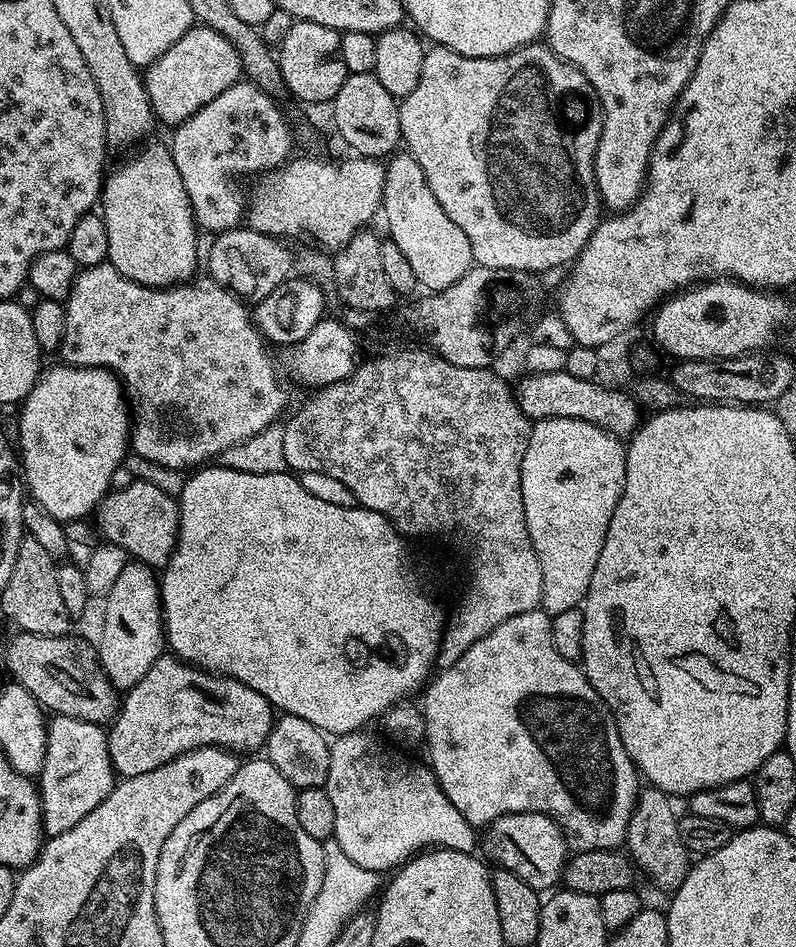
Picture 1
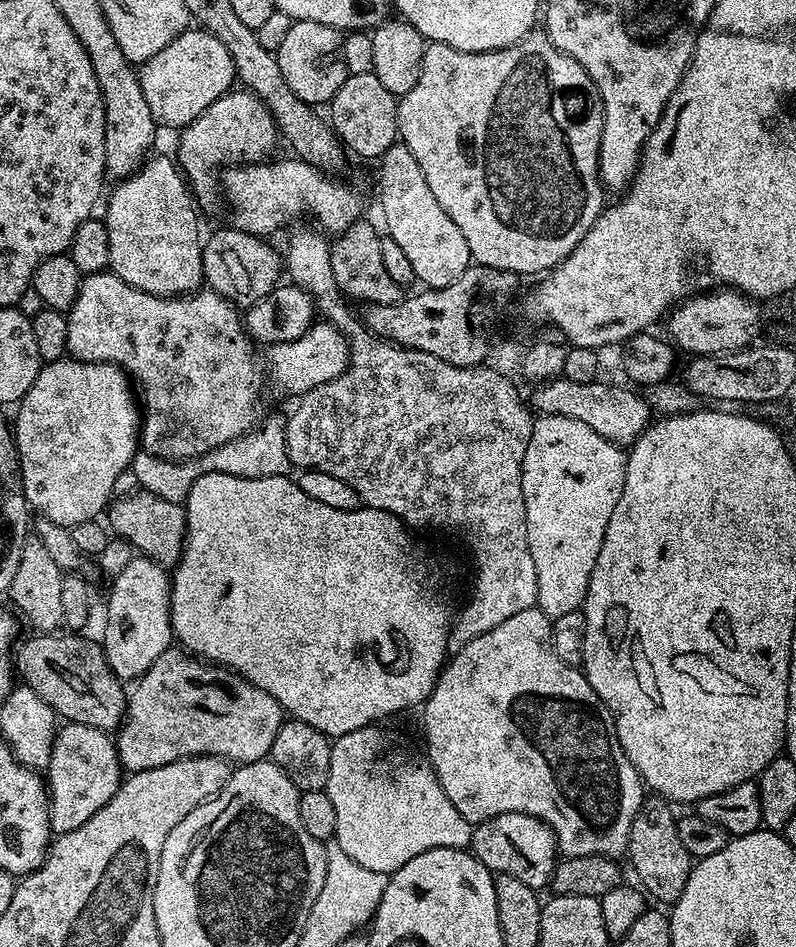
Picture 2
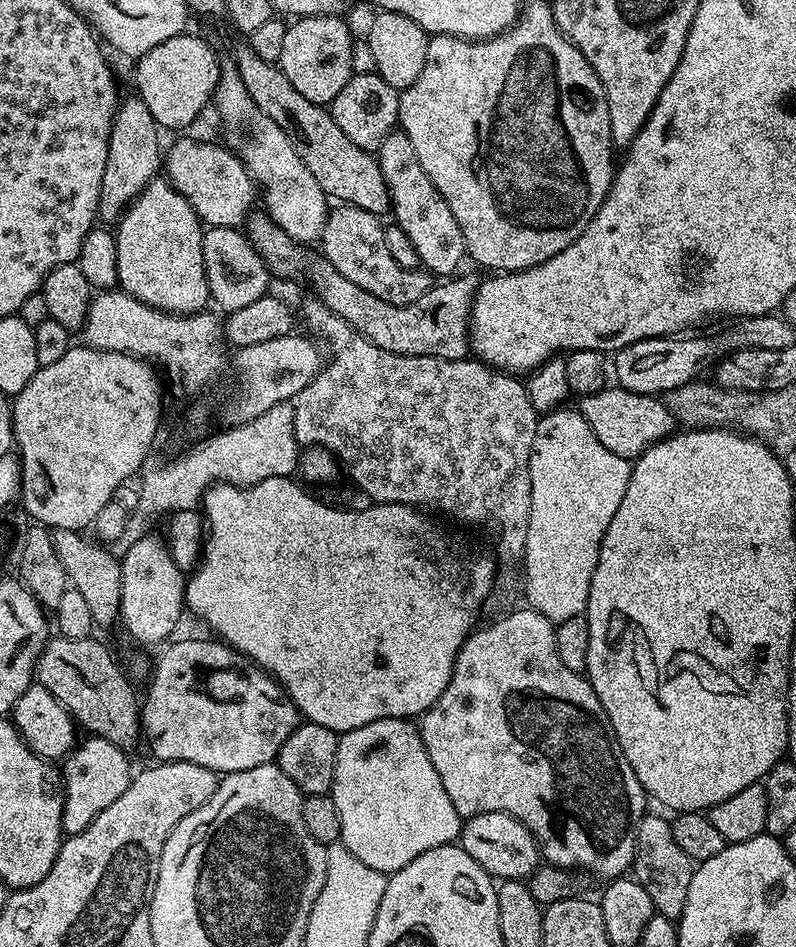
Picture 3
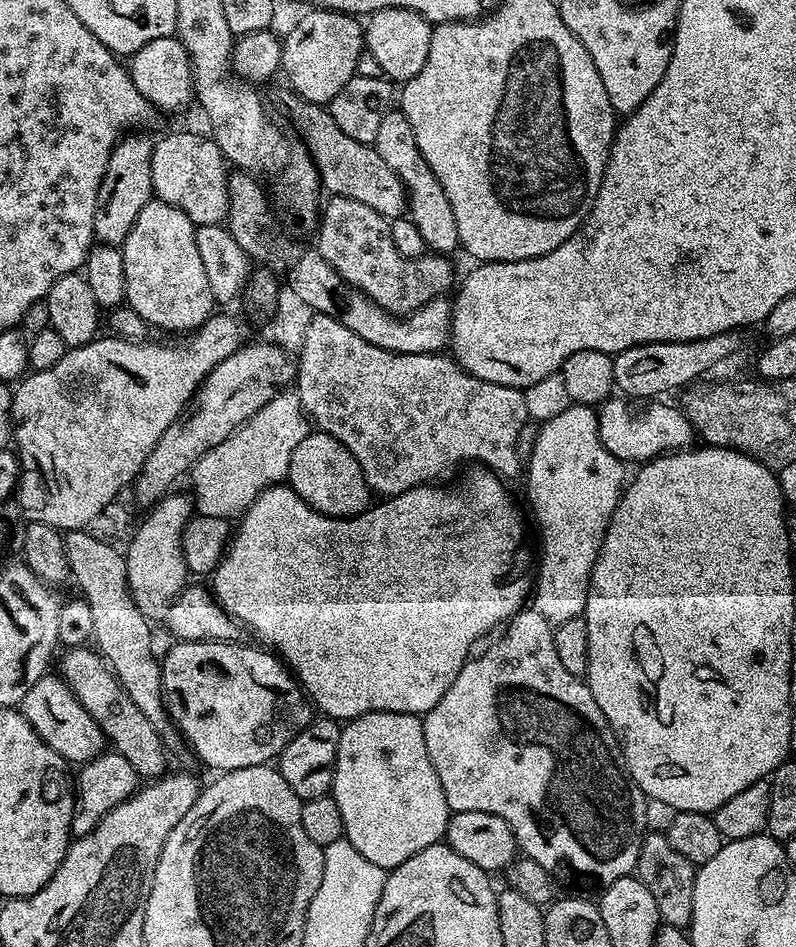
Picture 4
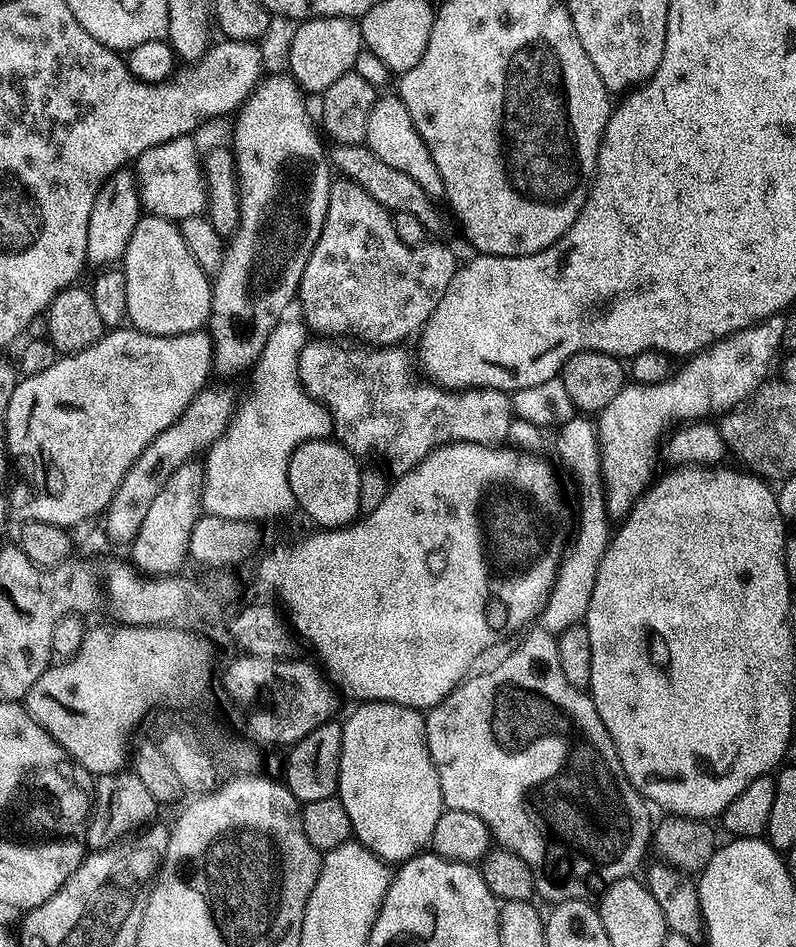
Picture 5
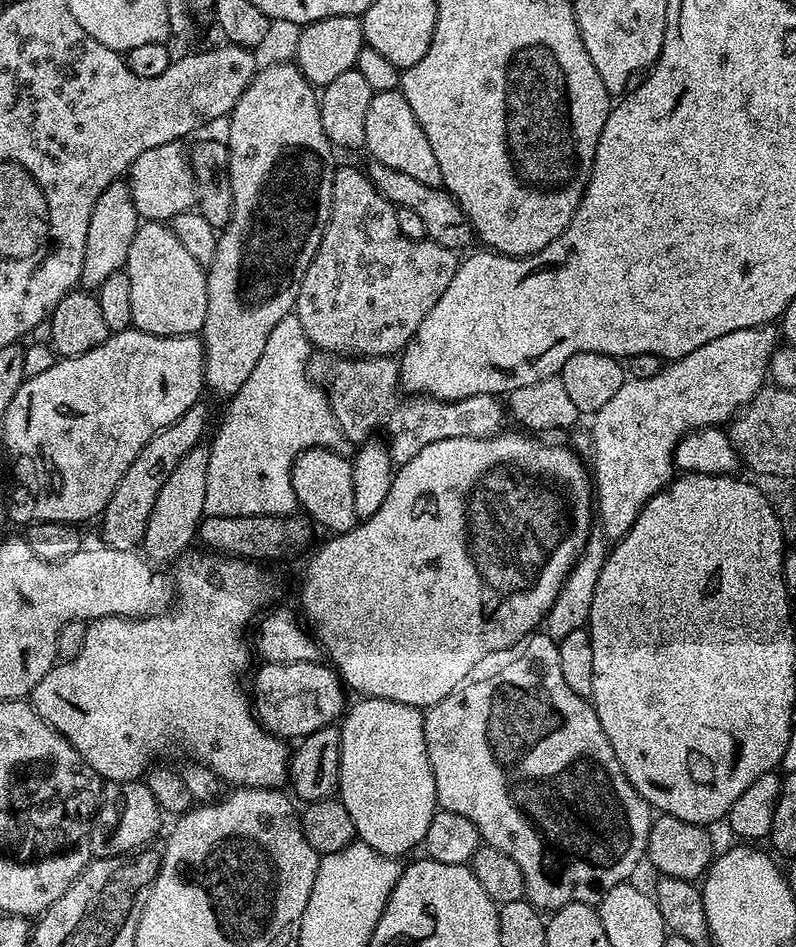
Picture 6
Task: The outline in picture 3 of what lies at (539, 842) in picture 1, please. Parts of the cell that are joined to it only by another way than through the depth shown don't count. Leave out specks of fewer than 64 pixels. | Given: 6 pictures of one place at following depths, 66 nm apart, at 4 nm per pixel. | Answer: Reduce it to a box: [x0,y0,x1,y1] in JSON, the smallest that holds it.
[459,812,542,881]

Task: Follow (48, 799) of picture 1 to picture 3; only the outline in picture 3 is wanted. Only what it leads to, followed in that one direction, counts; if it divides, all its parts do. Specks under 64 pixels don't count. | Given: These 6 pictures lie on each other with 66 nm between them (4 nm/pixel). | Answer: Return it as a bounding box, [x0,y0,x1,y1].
[62,735,134,836]

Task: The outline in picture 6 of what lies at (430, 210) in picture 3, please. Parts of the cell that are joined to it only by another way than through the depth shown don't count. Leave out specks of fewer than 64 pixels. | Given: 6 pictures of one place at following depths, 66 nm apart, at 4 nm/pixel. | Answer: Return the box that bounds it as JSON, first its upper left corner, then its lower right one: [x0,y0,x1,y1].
[366,90,442,188]

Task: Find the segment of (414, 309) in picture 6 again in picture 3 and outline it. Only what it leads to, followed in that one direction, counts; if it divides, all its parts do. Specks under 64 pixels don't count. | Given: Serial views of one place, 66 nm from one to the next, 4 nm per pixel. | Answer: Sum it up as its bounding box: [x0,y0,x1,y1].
[319,204,434,306]

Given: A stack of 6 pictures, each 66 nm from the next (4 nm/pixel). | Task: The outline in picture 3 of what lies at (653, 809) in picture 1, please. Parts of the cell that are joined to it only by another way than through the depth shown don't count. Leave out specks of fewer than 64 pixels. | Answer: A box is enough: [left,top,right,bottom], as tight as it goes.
[631,814,694,921]

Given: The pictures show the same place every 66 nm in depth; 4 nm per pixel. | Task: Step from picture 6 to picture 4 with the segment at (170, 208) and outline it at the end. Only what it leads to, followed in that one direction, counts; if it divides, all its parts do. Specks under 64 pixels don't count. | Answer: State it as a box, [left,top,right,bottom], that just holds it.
[150,132,230,225]

